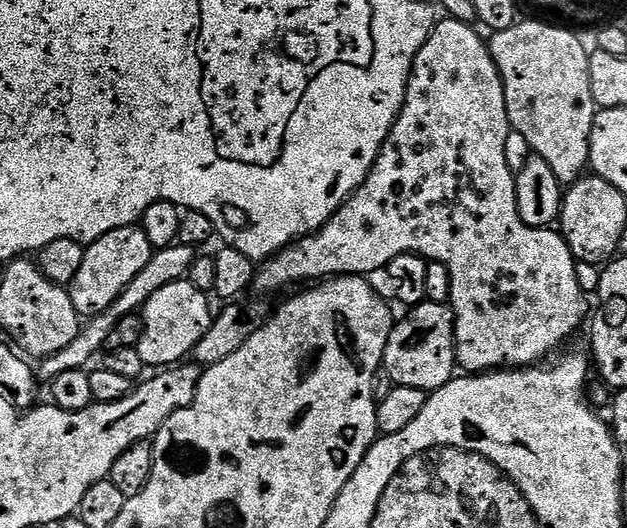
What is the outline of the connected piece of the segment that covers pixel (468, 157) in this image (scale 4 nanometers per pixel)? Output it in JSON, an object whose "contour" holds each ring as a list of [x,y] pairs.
{"contour":[[[445,16],[438,21],[437,25],[433,27],[431,36],[427,40],[427,44],[423,44],[423,48],[419,48],[419,56],[415,56],[415,64],[413,65],[413,71],[409,77],[409,83],[407,84],[407,92],[405,93],[405,103],[401,109],[401,114],[397,118],[397,123],[391,128],[389,133],[389,139],[385,142],[384,148],[381,150],[380,156],[377,158],[376,164],[373,165],[373,171],[365,177],[365,183],[356,190],[353,195],[348,198],[344,204],[338,208],[336,213],[333,214],[333,219],[325,225],[324,228],[318,230],[316,234],[309,234],[306,238],[299,238],[292,246],[284,246],[280,254],[273,254],[269,258],[265,259],[264,262],[260,263],[255,270],[255,290],[258,290],[258,295],[269,296],[265,294],[273,294],[276,290],[285,290],[288,286],[293,286],[296,282],[305,282],[301,284],[309,284],[314,280],[328,280],[330,278],[336,278],[338,276],[373,276],[376,270],[384,271],[388,267],[391,260],[395,260],[395,256],[400,254],[419,254],[422,258],[429,262],[442,262],[447,264],[447,268],[451,272],[451,280],[453,281],[453,297],[451,299],[451,309],[453,315],[453,331],[455,332],[455,340],[457,341],[457,365],[462,371],[468,372],[470,375],[484,374],[486,372],[492,372],[494,370],[507,370],[510,368],[533,368],[541,362],[545,357],[548,356],[552,350],[557,350],[577,329],[581,326],[581,321],[585,318],[585,294],[581,291],[581,282],[577,279],[577,269],[579,269],[579,263],[573,254],[569,250],[569,246],[565,243],[564,238],[561,237],[560,233],[553,228],[542,228],[539,226],[525,226],[523,220],[519,216],[517,211],[517,179],[511,172],[511,168],[507,168],[507,155],[506,145],[507,136],[510,132],[509,117],[507,116],[507,100],[505,99],[505,89],[501,83],[501,77],[499,76],[499,68],[495,64],[495,60],[491,56],[489,51],[488,41],[473,31],[474,27],[467,22],[460,22],[454,18]]]}

